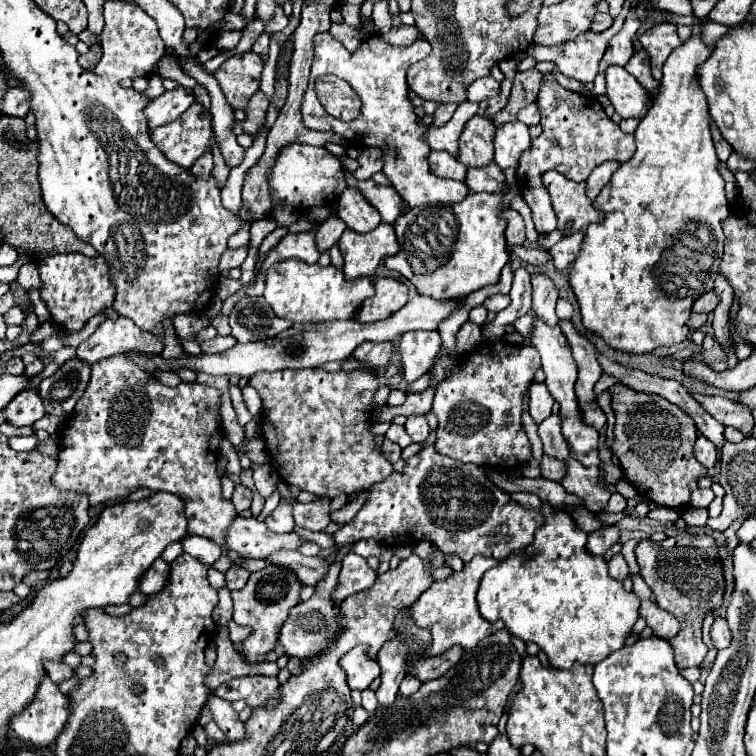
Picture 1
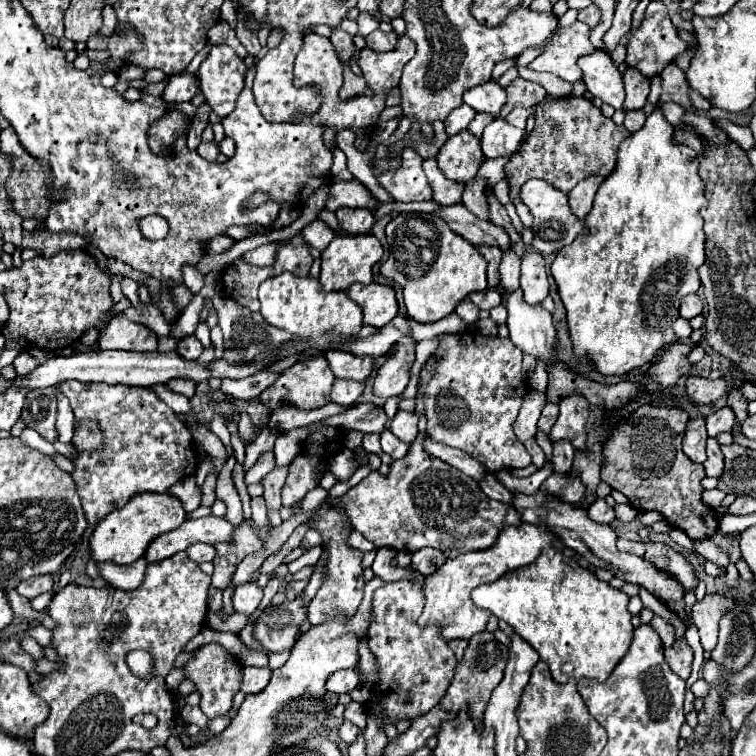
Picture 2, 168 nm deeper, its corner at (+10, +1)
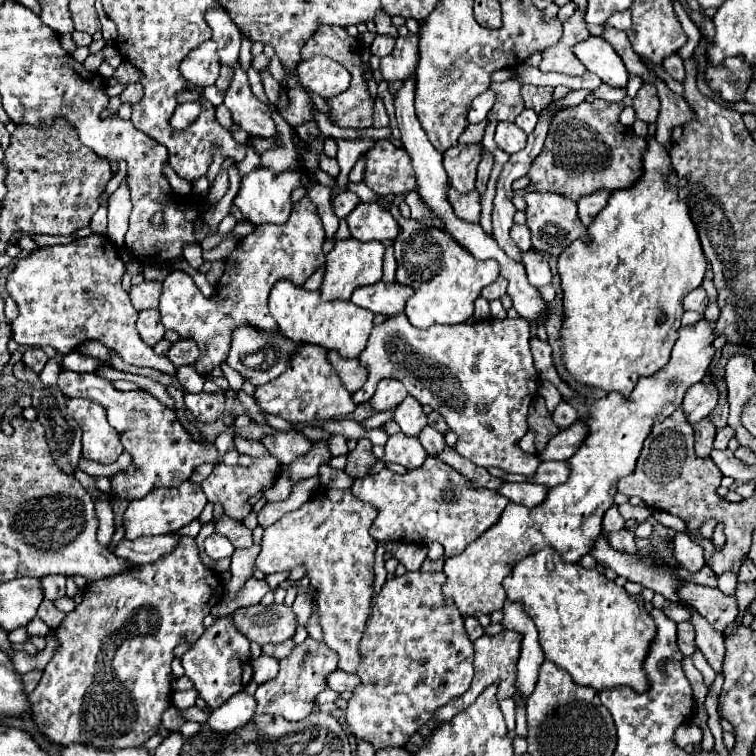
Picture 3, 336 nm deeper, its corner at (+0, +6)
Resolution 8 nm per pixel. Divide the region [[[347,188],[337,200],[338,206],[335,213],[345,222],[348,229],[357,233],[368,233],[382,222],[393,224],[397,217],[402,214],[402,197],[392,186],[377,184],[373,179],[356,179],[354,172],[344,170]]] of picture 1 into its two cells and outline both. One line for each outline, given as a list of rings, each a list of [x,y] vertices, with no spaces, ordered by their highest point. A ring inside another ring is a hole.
[[[344,170],[345,182],[350,188],[360,191],[366,201],[381,215],[382,222],[393,224],[402,214],[402,197],[392,186],[377,184],[373,179],[356,179],[354,172]]]
[[[347,186],[338,198],[337,204],[335,213],[352,231],[368,233],[382,223],[379,212],[354,188]]]

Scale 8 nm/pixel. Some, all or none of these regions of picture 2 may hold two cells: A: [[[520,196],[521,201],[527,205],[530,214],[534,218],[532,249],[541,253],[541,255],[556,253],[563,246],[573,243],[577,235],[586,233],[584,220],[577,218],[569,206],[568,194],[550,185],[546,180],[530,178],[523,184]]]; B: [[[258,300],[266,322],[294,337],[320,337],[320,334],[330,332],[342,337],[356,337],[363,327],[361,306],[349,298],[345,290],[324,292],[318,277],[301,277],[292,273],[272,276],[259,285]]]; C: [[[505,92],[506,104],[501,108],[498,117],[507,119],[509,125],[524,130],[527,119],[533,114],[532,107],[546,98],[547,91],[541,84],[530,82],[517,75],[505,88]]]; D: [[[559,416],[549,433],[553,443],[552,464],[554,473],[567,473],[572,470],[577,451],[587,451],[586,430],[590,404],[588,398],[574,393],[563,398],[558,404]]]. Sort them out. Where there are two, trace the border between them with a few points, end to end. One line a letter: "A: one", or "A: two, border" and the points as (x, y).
A: one
B: one
C: two, border (531, 109), (518, 106), (506, 118)
D: two, border (552, 442), (567, 440), (578, 450)

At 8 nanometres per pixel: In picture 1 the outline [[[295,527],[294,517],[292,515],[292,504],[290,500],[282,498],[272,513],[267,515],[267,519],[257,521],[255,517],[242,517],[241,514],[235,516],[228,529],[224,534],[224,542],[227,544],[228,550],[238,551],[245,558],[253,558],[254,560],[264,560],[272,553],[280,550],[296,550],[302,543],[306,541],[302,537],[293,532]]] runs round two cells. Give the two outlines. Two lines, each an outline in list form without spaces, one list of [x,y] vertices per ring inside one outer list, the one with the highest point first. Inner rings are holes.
[[[286,498],[280,499],[275,510],[267,515],[267,519],[264,522],[268,530],[274,531],[275,533],[287,534],[293,531],[295,523],[290,500]]]
[[[235,516],[224,534],[224,542],[228,550],[238,551],[245,558],[264,560],[272,553],[280,550],[296,550],[306,541],[290,531],[287,534],[275,533],[268,530],[263,521],[255,517]]]

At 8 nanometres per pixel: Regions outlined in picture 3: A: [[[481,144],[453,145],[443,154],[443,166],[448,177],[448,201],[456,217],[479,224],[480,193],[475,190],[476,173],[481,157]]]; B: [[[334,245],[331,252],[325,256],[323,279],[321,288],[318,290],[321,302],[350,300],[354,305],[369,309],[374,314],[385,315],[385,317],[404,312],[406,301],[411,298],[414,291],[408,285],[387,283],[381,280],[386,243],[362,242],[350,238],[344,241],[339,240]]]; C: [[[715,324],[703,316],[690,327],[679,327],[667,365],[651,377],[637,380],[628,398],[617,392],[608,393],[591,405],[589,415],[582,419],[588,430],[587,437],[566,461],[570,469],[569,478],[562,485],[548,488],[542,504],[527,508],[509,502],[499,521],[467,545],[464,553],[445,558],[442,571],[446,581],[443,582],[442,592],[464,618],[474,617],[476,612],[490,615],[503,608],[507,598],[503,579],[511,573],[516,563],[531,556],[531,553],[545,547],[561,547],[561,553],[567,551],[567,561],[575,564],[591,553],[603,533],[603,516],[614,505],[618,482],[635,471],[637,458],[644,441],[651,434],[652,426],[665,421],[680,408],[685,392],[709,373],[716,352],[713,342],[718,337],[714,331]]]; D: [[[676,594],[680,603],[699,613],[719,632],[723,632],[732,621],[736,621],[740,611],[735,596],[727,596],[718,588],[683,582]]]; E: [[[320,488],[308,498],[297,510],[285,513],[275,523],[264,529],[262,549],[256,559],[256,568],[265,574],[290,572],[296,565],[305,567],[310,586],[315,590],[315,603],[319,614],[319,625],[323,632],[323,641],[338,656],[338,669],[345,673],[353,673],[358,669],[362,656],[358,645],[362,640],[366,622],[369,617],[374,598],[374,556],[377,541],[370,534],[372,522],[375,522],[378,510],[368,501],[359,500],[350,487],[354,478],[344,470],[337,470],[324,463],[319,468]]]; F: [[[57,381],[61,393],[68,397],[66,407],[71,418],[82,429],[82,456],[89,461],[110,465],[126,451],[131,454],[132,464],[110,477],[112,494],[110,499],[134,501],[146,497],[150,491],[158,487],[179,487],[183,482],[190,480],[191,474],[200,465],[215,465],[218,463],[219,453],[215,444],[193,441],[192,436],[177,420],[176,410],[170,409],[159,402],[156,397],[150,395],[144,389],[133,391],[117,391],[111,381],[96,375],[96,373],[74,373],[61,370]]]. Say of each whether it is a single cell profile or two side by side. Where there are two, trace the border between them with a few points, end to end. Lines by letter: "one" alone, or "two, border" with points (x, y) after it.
A: two, border (450, 186), (462, 193), (474, 189)
B: two, border (380, 280), (372, 284), (358, 286), (350, 294), (350, 299)
C: one
D: one
E: two, border (349, 488), (324, 487), (321, 489)
F: two, border (68, 398), (81, 397), (97, 402), (106, 413), (106, 420), (118, 435), (124, 450)

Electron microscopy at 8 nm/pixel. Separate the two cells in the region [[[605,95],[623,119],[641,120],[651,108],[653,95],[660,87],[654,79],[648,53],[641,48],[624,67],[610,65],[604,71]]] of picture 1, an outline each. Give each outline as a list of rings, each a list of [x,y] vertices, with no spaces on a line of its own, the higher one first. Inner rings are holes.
[[[641,48],[640,51],[631,56],[629,62],[625,64],[625,69],[630,75],[633,75],[634,79],[639,81],[639,84],[648,91],[648,94],[655,95],[657,93],[660,80],[654,79],[648,53],[644,52],[644,49]]]
[[[610,65],[604,71],[605,95],[623,119],[641,120],[651,108],[653,95],[644,90],[637,79],[626,71],[625,66]]]

